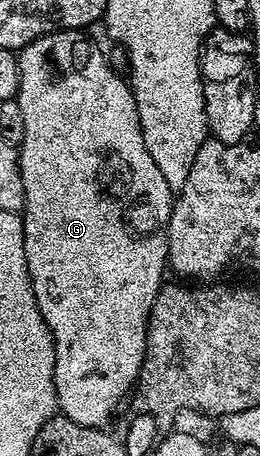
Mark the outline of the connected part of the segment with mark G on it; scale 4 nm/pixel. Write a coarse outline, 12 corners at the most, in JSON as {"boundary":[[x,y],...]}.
{"boundary":[[78,30],[19,51],[24,247],[56,405],[104,428],[174,191]]}

